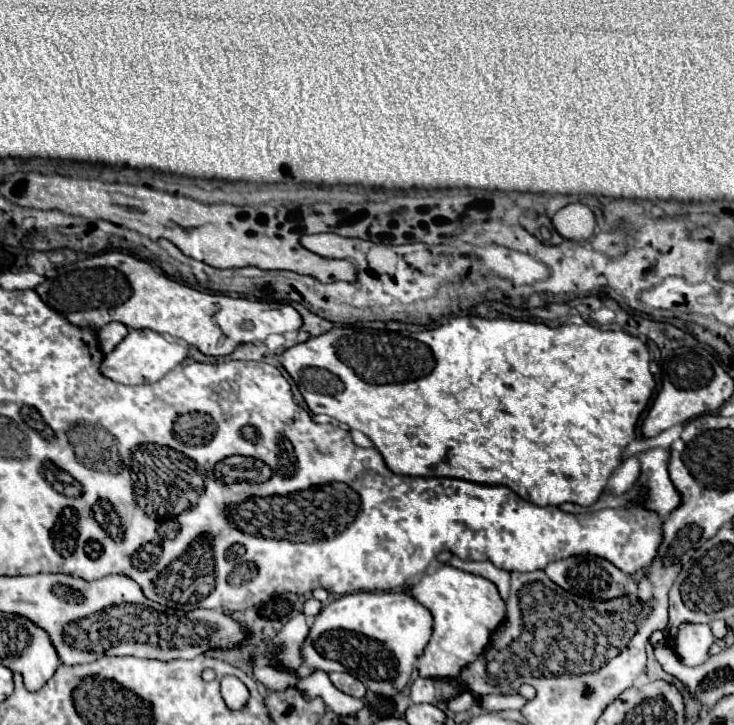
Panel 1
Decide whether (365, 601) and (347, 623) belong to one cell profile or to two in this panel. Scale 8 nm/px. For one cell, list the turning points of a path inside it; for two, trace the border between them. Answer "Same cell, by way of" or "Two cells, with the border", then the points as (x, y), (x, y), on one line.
Same cell, by way of (359, 614)

